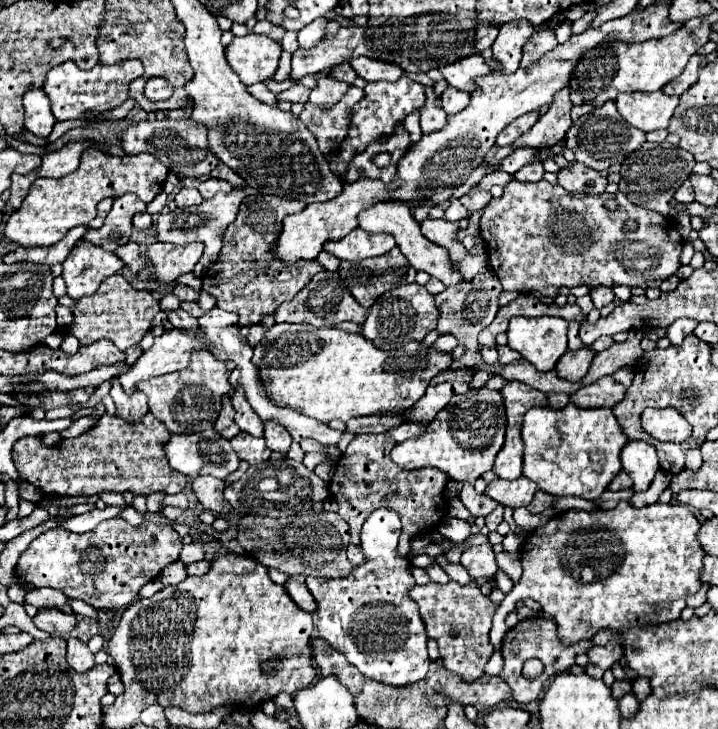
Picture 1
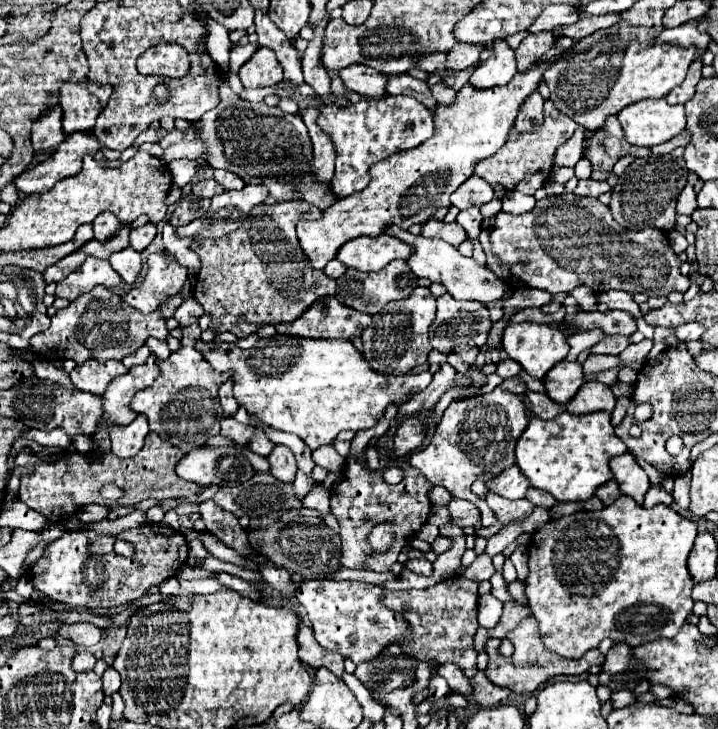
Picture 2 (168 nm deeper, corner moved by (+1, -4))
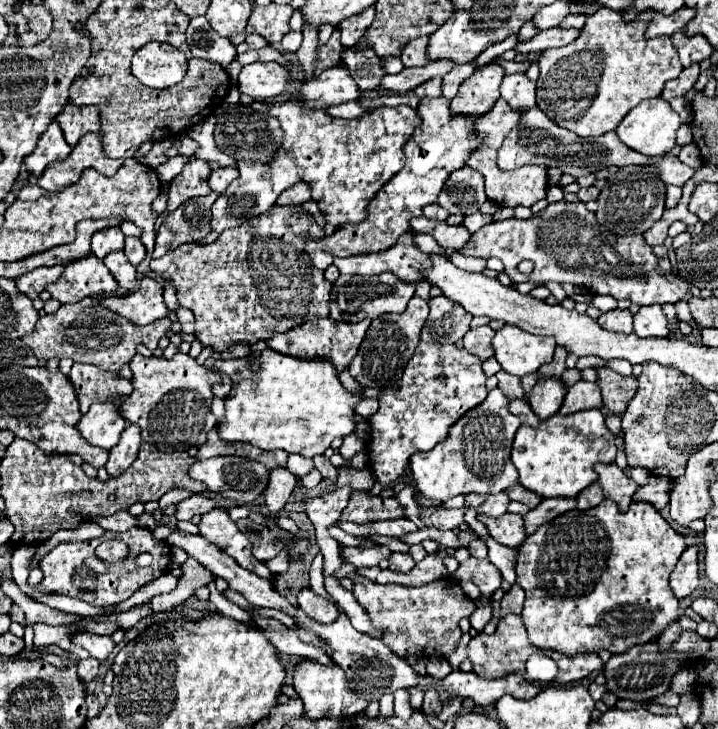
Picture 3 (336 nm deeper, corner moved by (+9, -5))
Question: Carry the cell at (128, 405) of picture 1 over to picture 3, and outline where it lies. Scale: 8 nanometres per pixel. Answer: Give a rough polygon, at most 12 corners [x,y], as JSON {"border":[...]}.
{"border":[[129,424],[121,440],[109,450],[105,470],[123,474],[137,458],[139,428]]}

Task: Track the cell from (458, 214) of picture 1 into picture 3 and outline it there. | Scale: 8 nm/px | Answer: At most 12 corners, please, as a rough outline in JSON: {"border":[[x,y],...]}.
{"border":[[477,212],[467,216],[463,226],[473,234],[493,222],[491,216]]}

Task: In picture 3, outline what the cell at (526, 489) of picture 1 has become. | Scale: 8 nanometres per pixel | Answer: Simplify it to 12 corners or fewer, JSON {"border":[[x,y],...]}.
{"border":[[523,516],[479,518],[493,540],[517,550],[527,538]]}

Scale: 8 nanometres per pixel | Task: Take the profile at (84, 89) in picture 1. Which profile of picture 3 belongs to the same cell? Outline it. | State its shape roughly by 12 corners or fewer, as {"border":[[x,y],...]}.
{"border":[[67,104],[55,120],[69,146],[101,130],[95,106]]}

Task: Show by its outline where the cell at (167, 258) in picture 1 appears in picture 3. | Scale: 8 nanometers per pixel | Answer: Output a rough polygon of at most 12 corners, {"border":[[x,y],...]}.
{"border":[[143,278],[135,294],[101,304],[137,326],[167,316],[163,288]]}

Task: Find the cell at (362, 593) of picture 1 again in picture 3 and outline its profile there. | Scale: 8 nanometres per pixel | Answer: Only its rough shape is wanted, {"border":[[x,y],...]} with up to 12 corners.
{"border":[[299,592],[297,602],[305,614],[323,624],[335,622],[337,606],[313,594]]}

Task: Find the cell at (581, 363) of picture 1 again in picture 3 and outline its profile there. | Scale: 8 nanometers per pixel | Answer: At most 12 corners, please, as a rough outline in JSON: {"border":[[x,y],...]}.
{"border":[[539,378],[527,396],[539,420],[557,414],[567,388]]}

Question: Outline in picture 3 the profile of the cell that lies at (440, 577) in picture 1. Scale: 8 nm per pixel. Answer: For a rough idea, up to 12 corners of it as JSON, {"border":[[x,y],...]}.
{"border":[[391,552],[389,570],[409,572],[415,560],[409,554]]}

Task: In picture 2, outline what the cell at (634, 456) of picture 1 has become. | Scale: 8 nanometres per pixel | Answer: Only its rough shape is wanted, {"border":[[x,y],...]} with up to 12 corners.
{"border":[[631,453],[609,465],[621,493],[643,503],[651,483]]}

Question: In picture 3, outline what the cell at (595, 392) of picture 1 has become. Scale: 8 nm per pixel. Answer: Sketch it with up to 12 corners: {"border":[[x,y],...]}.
{"border":[[597,382],[567,388],[559,414],[601,408]]}

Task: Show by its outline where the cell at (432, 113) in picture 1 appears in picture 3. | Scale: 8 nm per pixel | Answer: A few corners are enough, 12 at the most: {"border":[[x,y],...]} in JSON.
{"border":[[373,48],[341,54],[361,90],[375,90],[385,76]]}

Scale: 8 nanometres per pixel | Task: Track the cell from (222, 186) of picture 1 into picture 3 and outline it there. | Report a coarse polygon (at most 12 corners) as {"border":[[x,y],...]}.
{"border":[[191,158],[171,180],[167,212],[209,194],[209,162]]}

